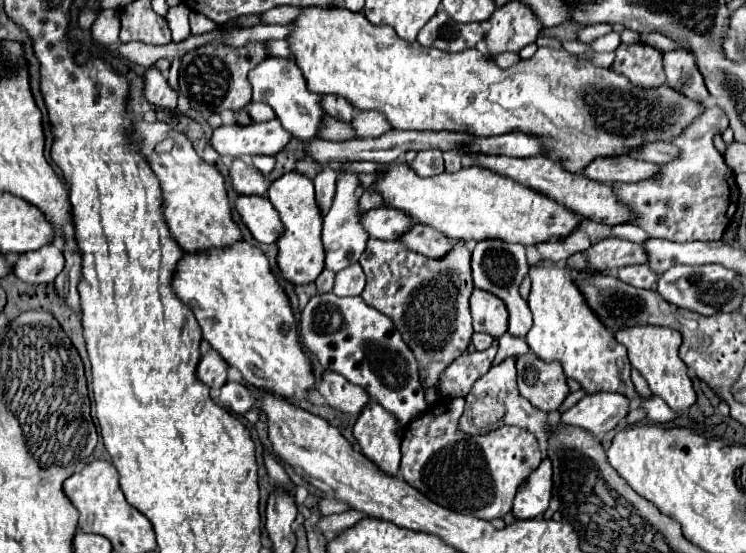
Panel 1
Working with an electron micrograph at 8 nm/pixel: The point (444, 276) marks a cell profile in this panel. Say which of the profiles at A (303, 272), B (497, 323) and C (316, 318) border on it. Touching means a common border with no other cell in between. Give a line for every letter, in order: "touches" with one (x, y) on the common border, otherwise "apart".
A: apart
B: touches (470, 311)
C: touches (399, 332)

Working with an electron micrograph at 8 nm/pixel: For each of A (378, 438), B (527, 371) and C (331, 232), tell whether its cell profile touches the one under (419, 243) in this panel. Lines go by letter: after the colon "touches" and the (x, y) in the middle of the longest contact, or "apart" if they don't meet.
A: apart
B: apart
C: apart

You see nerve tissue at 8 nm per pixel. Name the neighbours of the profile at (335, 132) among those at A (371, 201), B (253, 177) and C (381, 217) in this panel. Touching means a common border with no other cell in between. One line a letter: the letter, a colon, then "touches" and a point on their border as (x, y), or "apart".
A: apart
B: apart
C: apart

